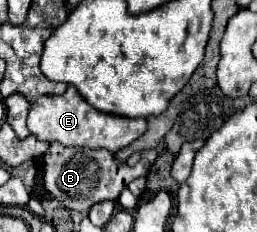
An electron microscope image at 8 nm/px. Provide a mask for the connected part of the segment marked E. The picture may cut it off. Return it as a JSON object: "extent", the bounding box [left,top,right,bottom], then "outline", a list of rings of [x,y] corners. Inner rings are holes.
{"extent":[28,87,146,153],"outline":[[[68,87],[64,95],[56,97],[40,97],[30,113],[28,113],[28,129],[30,133],[48,143],[62,143],[62,145],[74,145],[74,147],[90,147],[90,149],[108,149],[112,153],[128,147],[132,141],[136,141],[146,131],[146,119],[130,119],[130,117],[118,117],[118,115],[106,115],[92,105],[88,105],[76,87]]]}

